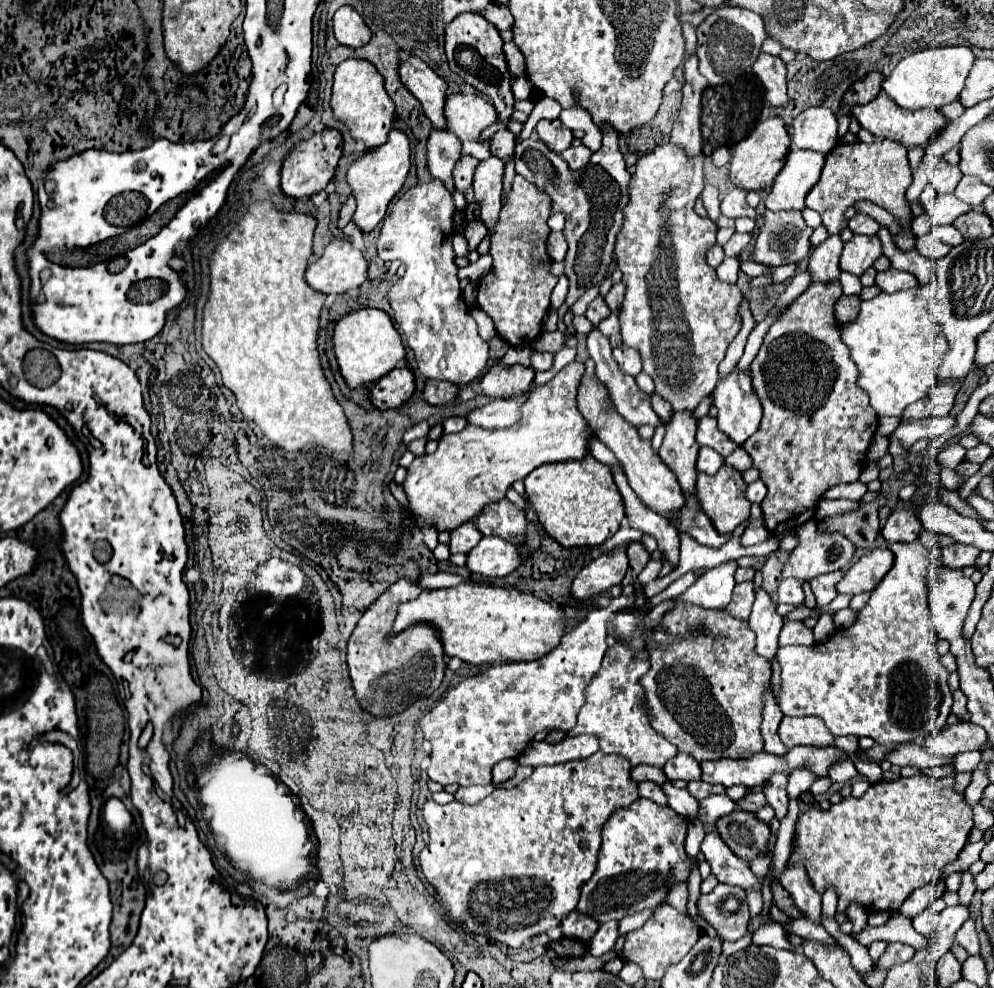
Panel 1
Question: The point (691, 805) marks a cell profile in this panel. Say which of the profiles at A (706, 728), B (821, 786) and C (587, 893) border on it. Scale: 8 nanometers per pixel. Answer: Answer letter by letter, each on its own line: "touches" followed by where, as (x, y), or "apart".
A: apart
B: apart
C: touches (678, 812)

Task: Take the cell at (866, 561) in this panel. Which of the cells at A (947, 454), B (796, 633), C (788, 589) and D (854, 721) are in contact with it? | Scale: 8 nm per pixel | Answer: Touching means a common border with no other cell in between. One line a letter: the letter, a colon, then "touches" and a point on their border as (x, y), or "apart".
A: apart
B: apart
C: apart
D: touches (889, 570)

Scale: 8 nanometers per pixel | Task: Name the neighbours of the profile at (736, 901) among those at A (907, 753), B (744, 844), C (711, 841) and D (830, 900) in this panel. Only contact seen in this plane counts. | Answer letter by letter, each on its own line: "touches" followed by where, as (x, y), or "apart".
A: apart
B: apart
C: touches (732, 885)
D: apart

